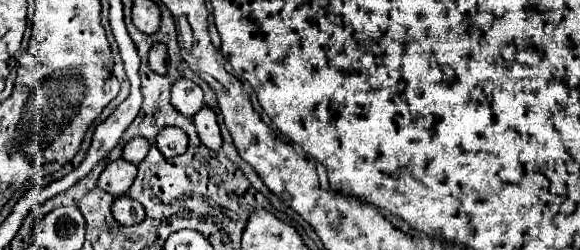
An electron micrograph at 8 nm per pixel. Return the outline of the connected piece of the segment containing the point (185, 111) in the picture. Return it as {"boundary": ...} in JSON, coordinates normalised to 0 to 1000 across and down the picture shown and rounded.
{"boundary":[[[309,312],[298,344],[295,344],[295,416],[316,456],[316,464],[333,464],[336,448],[343,448],[350,432],[350,360],[322,320],[322,312]]]}

